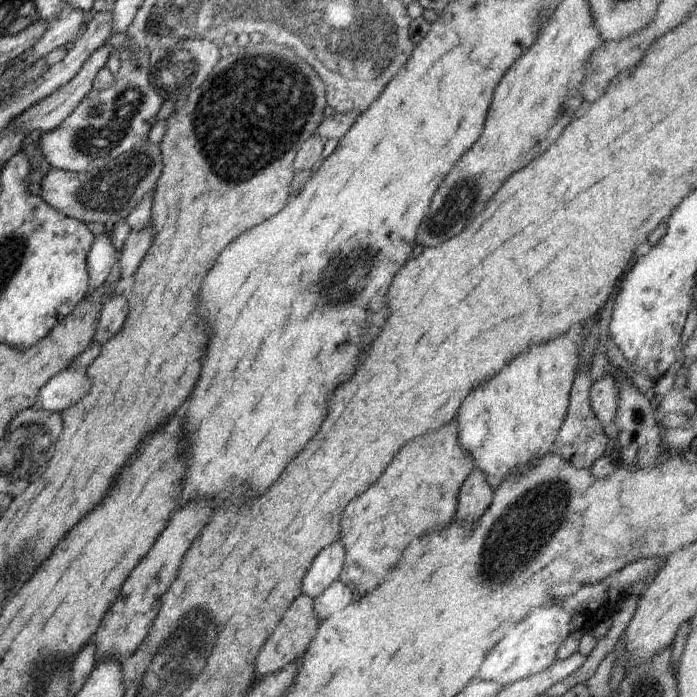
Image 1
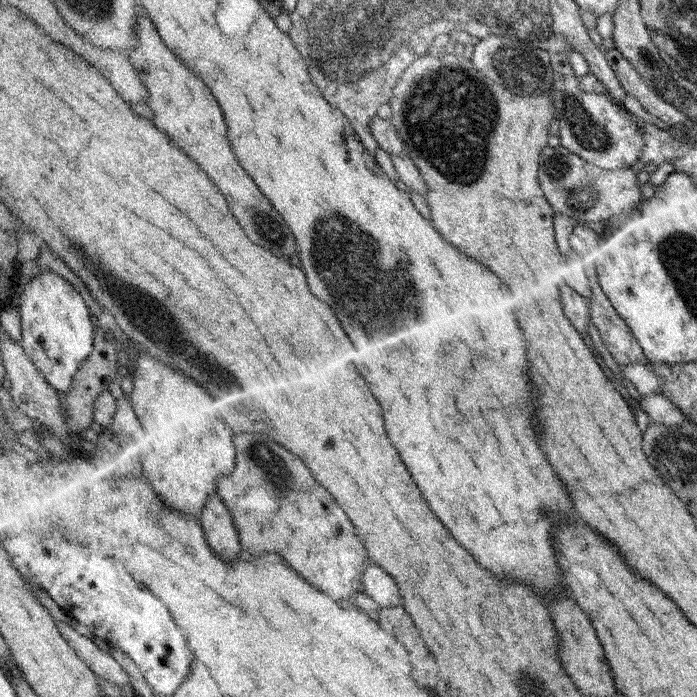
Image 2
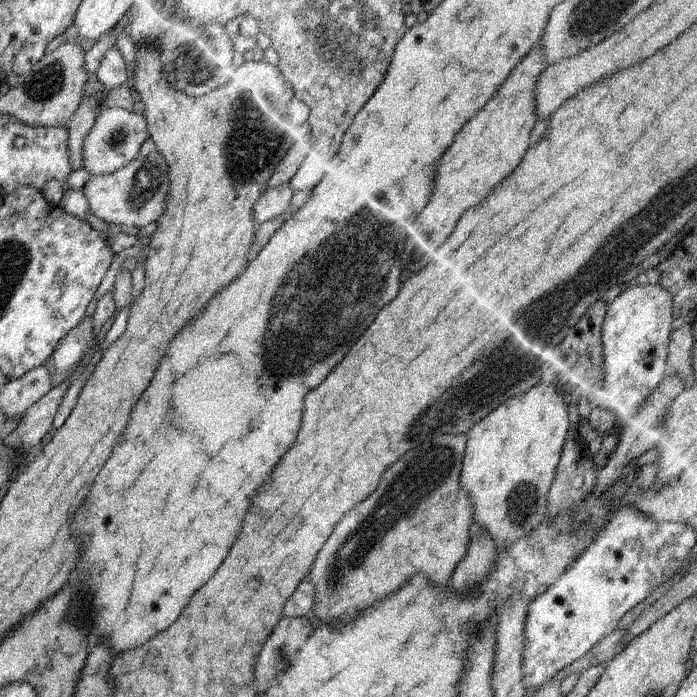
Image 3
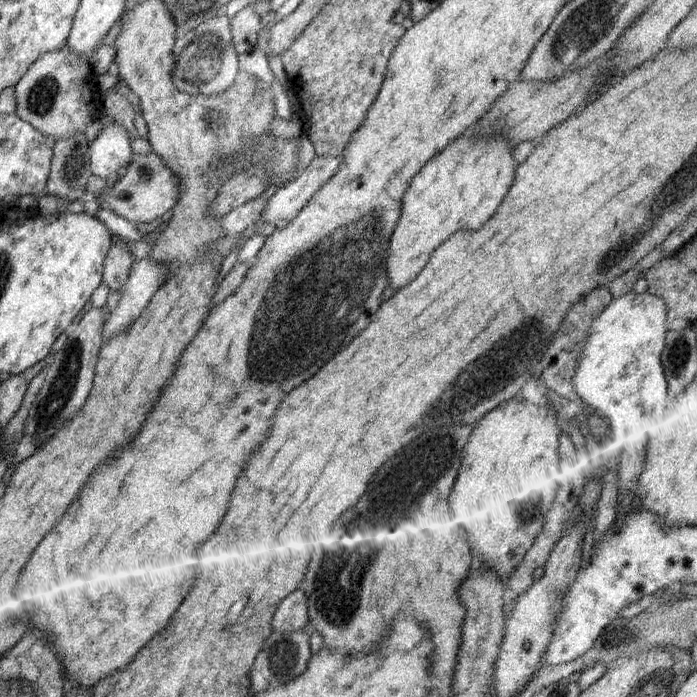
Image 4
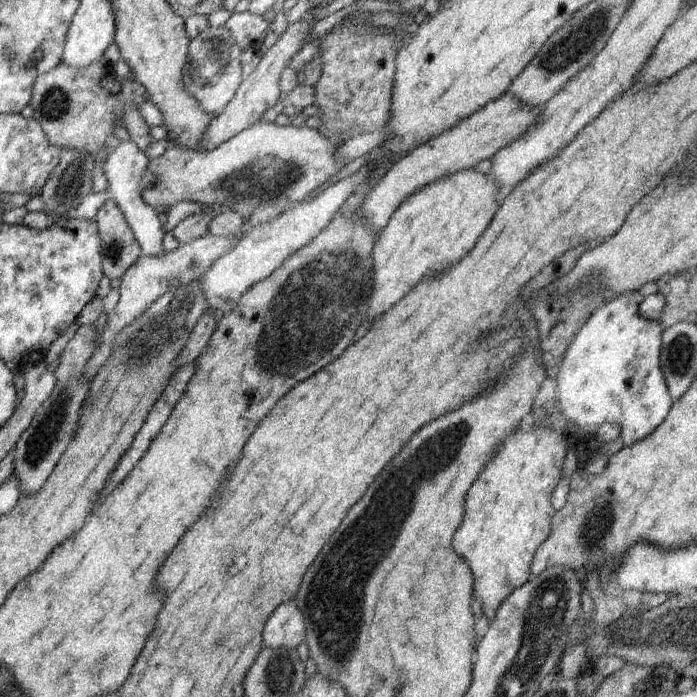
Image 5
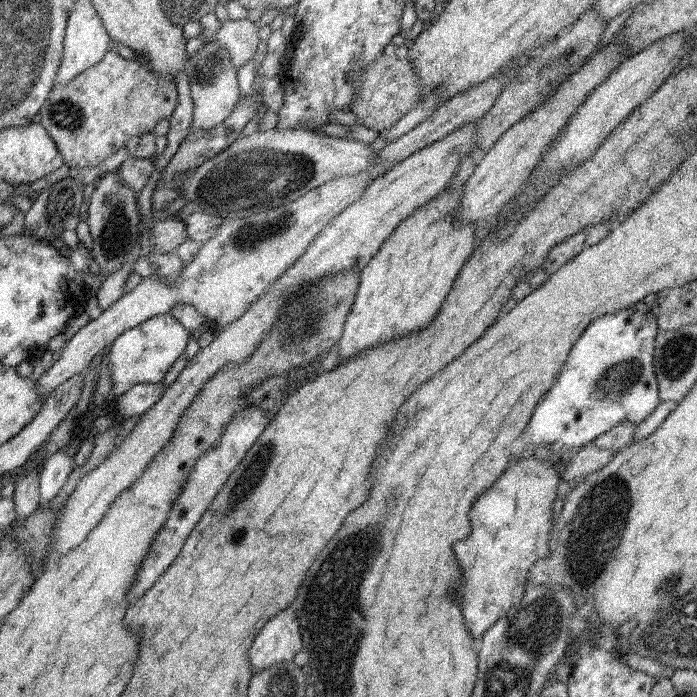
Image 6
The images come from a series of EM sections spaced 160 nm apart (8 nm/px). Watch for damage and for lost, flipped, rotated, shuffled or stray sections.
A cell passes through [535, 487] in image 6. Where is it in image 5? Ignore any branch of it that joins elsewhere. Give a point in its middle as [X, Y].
[509, 511]

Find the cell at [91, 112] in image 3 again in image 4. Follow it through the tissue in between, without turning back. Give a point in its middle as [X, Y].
[71, 167]

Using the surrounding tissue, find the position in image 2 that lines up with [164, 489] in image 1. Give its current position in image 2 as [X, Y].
[527, 491]

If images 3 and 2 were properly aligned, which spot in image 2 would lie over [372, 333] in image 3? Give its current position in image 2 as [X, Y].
[332, 329]

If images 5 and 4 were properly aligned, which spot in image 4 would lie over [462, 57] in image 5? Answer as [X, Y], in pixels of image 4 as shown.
[458, 58]

